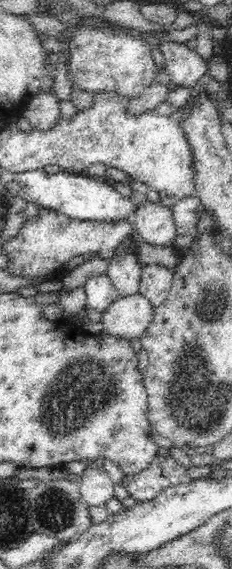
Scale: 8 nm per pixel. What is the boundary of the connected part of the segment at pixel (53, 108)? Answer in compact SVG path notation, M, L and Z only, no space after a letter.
M42 92L28 101L23 117L28 119L34 132L50 132L61 117L60 103L50 92Z

